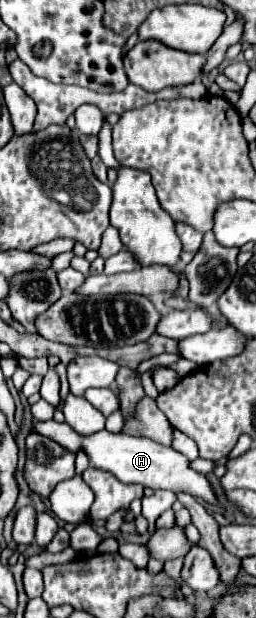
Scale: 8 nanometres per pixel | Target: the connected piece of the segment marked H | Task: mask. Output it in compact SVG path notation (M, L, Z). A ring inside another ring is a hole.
M34 421L30 431L38 431L40 435L48 435L50 439L56 439L62 447L68 447L68 451L84 451L90 457L90 465L96 469L104 469L112 475L116 475L124 483L140 483L150 489L170 489L170 491L188 491L194 497L202 497L208 503L214 503L216 497L210 489L210 483L202 473L196 473L188 467L188 459L174 451L172 447L164 447L148 437L136 437L136 435L114 435L106 429L96 431L92 435L80 435L76 433L68 423L56 423L50 421Z

